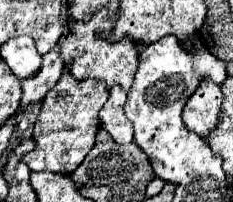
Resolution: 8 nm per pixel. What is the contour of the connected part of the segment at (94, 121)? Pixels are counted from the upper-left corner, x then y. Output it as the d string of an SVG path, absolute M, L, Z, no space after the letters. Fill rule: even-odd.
M64 72L58 84L42 100L42 108L32 132L36 146L30 154L26 154L26 158L22 158L22 162L34 172L72 174L94 146L94 136L100 128L98 112L106 100L108 90L94 86L94 82L74 82L74 78Z

